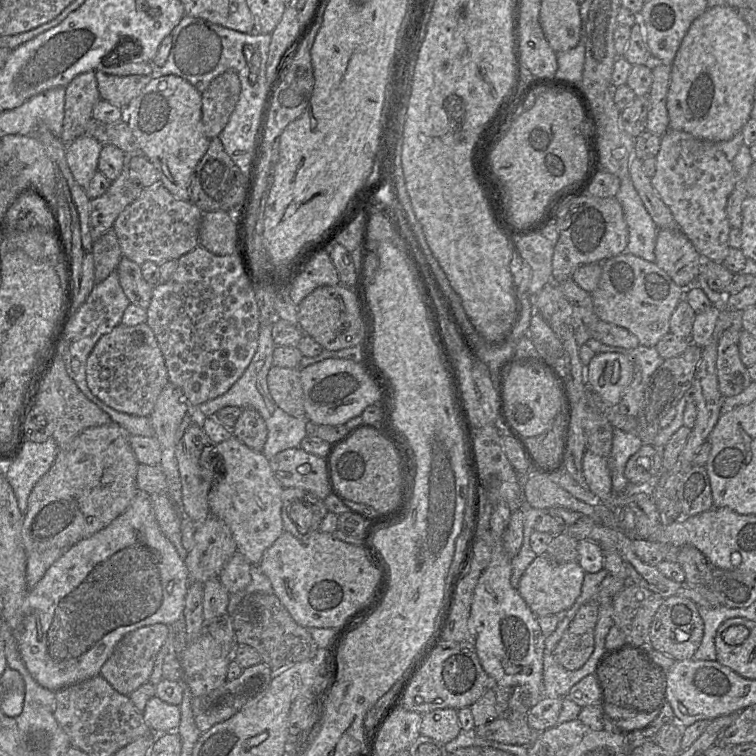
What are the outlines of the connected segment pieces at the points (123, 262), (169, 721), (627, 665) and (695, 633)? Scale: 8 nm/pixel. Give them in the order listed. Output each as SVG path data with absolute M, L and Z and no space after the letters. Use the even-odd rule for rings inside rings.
M121 257L116 271L129 302L147 309L151 302L153 286L143 278L141 266L126 257Z
M156 695L147 701L142 715L147 726L155 734L177 732L180 724L179 706L164 702Z
M625 649L607 657L598 668L598 675L608 703L635 712L651 712L665 701L665 670L657 668L636 649Z
M672 595L664 598L654 615L649 628L647 645L676 661L691 659L701 644L703 632L704 623L697 604L689 598Z

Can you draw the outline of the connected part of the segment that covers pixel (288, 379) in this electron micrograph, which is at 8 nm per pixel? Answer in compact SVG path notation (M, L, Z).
M273 365L267 375L267 384L280 409L293 417L305 417L300 369Z

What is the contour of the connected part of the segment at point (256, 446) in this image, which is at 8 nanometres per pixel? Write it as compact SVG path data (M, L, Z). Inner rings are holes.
M252 408L242 413L231 429L232 435L255 452L262 452L267 439L267 427L261 415Z

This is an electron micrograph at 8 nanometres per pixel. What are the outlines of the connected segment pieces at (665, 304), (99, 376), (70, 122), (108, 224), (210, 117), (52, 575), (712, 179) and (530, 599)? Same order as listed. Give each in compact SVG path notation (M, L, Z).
M621 253L617 256L611 257L604 262L602 262L602 275L598 283L597 288L591 293L592 302L594 306L594 311L600 320L621 326L629 330L633 335L639 340L639 344L647 347L655 347L659 340L670 332L670 317L678 305L679 301L684 298L685 288L677 285L671 277L662 270L655 262L649 262L641 257L635 256L630 253Z
M119 324L103 335L86 363L91 392L111 408L135 416L149 416L162 389L169 382L163 354L148 324Z
M95 71L79 74L68 84L60 137L64 144L85 134L86 125L93 118L93 107L100 99Z
M125 153L121 174L111 182L104 194L91 199L90 237L92 242L112 228L118 215L145 189L136 178L136 173L130 169L129 159L129 155Z
M227 71L214 78L202 92L202 123L209 139L217 137L225 128L239 99L240 91L238 75Z
M138 491L132 503L121 515L105 528L66 549L63 555L48 568L35 587L28 591L21 607L21 623L15 628L15 638L21 658L36 682L54 692L100 675L101 667L110 657L118 642L127 633L156 623L170 626L183 616L189 583L190 577L184 560L180 557L174 545L164 536L155 519L150 494Z
M669 129L661 138L661 146L656 155L656 171L651 178L652 185L669 207L678 229L692 242L704 260L722 262L728 254L731 225L727 215L728 197L736 185L736 172L732 162L712 141L694 135Z
M537 555L522 574L518 592L536 617L567 611L581 593L585 571L578 562L559 563Z

